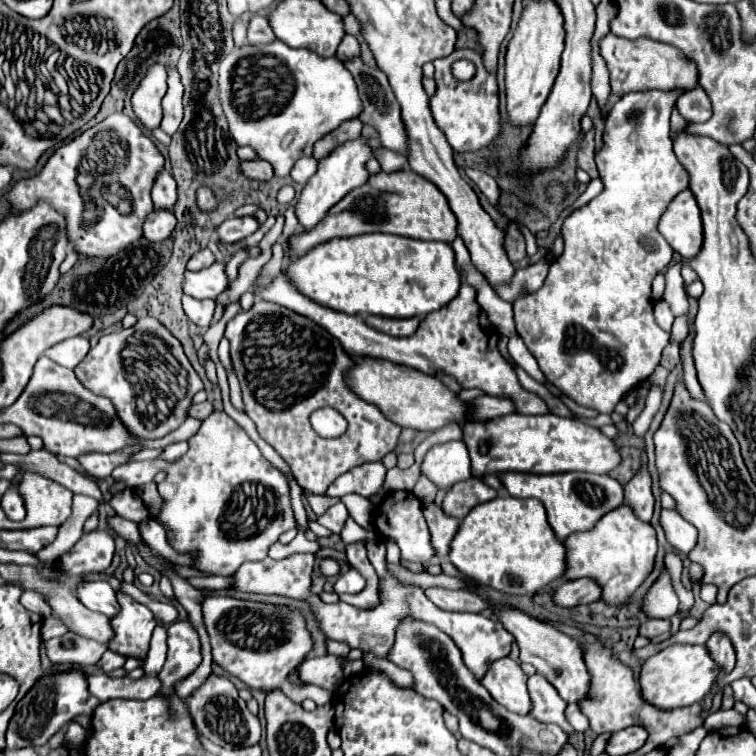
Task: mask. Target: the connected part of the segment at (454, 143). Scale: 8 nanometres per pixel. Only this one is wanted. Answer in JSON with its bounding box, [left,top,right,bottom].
[431,49,501,151]

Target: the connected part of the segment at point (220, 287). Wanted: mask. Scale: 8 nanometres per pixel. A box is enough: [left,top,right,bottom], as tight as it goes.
[183,263,227,299]

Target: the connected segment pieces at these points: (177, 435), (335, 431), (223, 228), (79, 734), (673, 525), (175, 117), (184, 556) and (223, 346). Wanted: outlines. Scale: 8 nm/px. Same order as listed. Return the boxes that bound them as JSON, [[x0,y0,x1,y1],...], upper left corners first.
[[145,417,201,447],[311,407,347,439],[215,217,259,243],[65,721,85,749],[661,509,697,553],[161,69,183,135],[139,519,195,567],[217,337,233,373]]

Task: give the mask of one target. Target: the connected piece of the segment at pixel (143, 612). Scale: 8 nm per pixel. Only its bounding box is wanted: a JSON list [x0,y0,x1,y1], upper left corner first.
[109,593,157,659]

